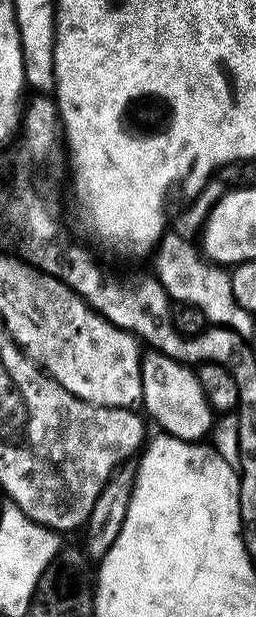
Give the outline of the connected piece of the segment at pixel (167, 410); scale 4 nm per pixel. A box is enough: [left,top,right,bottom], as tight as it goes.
[141,349,215,441]

